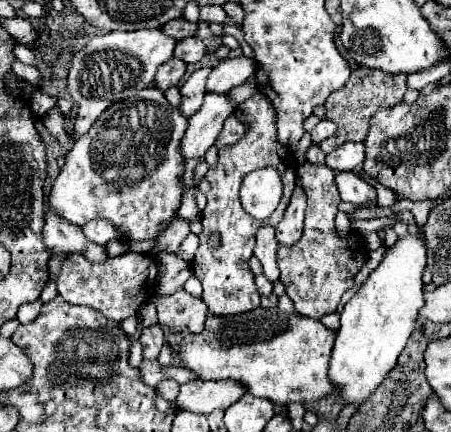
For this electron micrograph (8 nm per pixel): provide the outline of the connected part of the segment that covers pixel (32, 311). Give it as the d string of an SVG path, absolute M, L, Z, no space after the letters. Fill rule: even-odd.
M38 299L38 301L32 301L32 303L24 303L24 305L18 309L18 317L16 317L16 319L18 319L22 325L32 323L32 321L38 317L40 307L42 307L42 301L40 301L40 299Z

